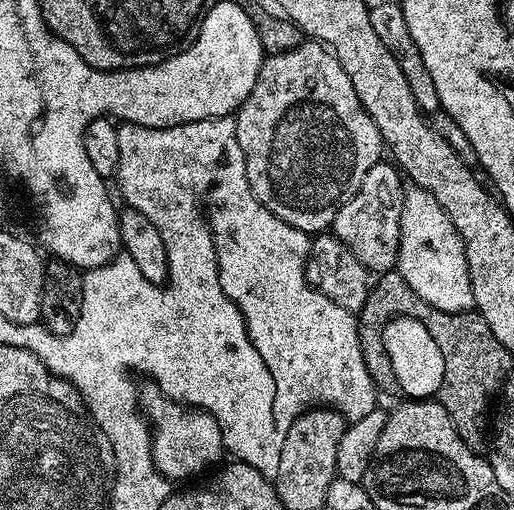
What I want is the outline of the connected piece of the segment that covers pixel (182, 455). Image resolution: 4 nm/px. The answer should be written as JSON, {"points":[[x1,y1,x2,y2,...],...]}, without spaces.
{"points":[[156,386,148,387,140,389,139,404,151,425,153,464,161,471,161,475,170,482,176,482,176,480,185,480,188,476,200,477,214,466,220,465,221,456,224,457,226,451,217,419,209,412,170,400]]}

